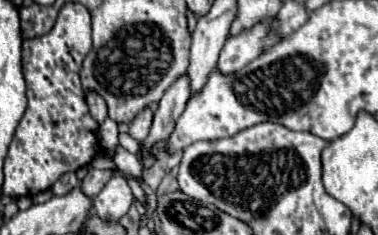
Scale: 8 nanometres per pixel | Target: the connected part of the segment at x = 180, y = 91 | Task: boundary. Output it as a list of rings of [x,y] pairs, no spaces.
[[[184,74],[162,96],[160,108],[154,114],[154,122],[150,126],[150,132],[140,142],[140,162],[144,168],[154,166],[156,156],[152,150],[156,144],[164,144],[166,138],[170,138],[178,118],[182,116],[182,110],[186,110],[188,98],[190,98],[190,88],[188,88],[188,76]]]

